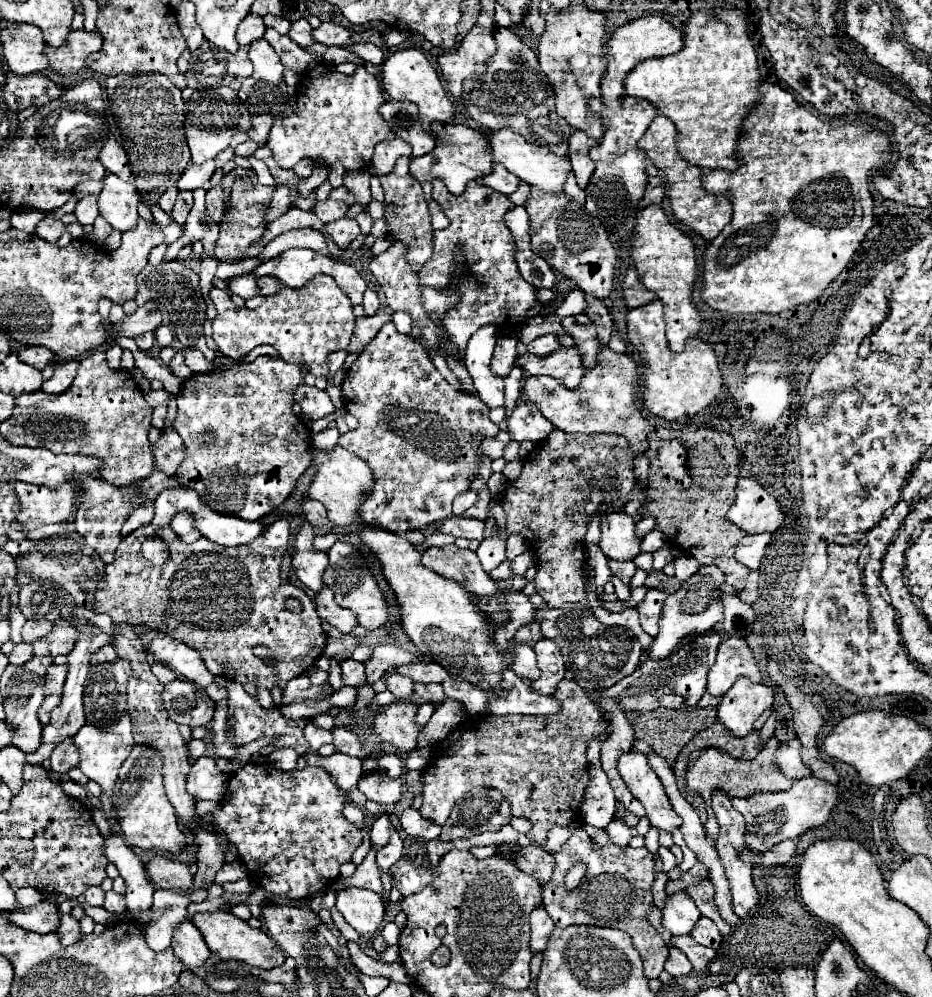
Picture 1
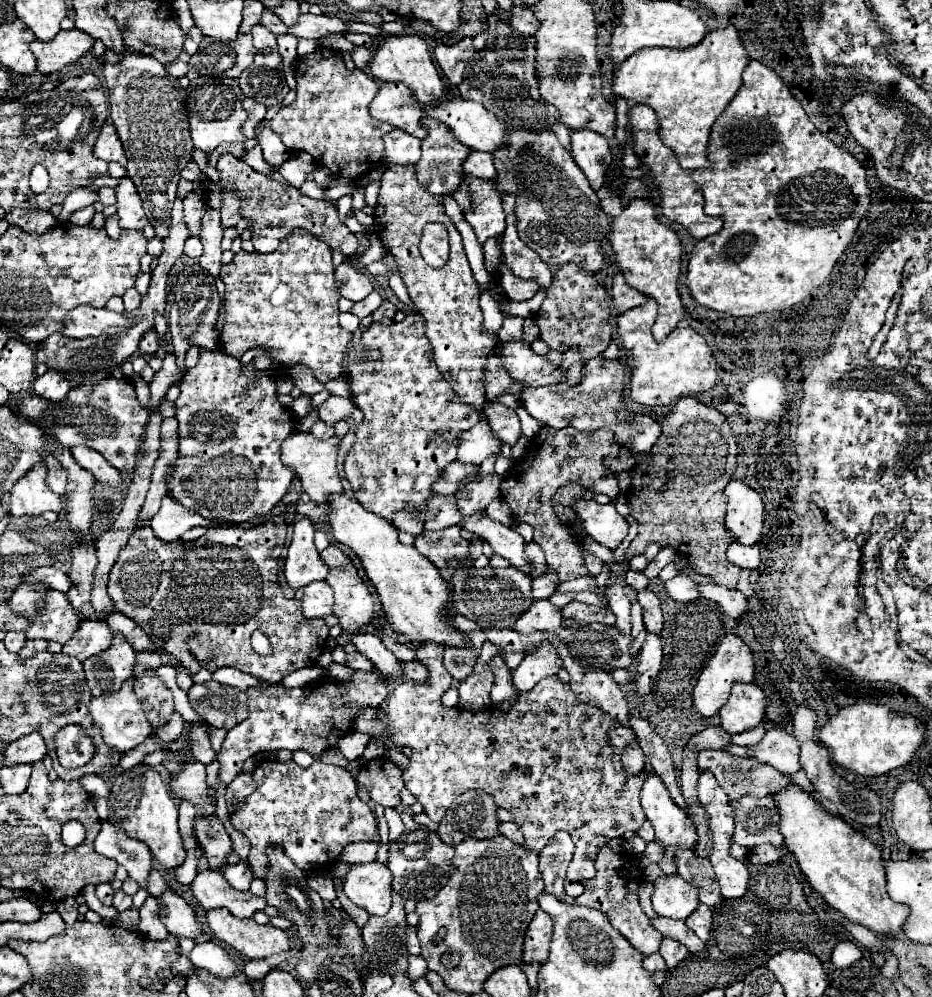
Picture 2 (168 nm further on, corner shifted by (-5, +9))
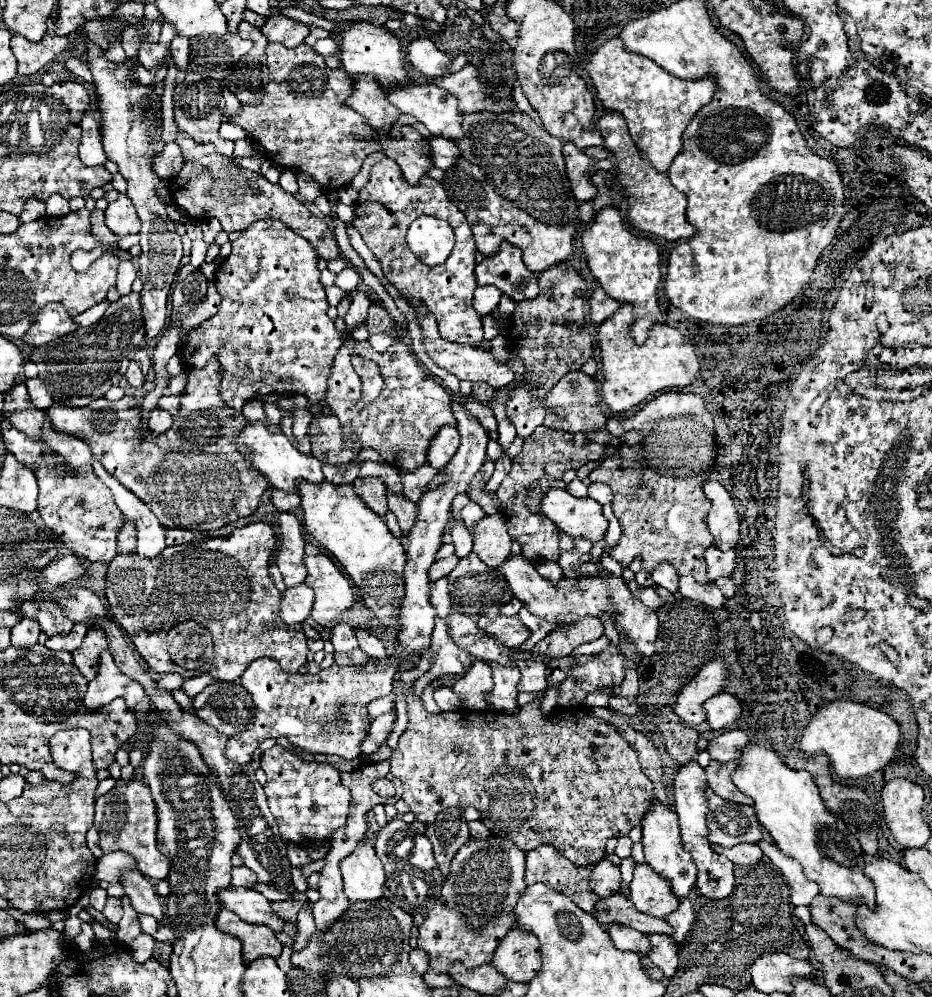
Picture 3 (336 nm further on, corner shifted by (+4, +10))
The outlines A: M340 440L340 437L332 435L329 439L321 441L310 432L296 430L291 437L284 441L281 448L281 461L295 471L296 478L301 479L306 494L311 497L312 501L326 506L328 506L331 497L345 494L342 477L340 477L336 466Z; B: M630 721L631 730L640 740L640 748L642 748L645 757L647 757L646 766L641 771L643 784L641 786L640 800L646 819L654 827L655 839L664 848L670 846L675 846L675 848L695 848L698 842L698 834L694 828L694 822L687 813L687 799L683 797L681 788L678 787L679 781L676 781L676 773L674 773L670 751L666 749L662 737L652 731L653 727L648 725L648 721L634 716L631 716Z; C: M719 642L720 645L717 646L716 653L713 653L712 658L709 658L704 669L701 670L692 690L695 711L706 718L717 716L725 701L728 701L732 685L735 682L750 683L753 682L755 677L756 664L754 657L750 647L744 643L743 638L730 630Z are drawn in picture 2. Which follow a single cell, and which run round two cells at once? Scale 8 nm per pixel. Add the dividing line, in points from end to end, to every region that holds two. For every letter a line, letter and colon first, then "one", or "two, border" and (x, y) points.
A: one
B: two, border (646, 765), (659, 776), (671, 798), (686, 810)
C: one

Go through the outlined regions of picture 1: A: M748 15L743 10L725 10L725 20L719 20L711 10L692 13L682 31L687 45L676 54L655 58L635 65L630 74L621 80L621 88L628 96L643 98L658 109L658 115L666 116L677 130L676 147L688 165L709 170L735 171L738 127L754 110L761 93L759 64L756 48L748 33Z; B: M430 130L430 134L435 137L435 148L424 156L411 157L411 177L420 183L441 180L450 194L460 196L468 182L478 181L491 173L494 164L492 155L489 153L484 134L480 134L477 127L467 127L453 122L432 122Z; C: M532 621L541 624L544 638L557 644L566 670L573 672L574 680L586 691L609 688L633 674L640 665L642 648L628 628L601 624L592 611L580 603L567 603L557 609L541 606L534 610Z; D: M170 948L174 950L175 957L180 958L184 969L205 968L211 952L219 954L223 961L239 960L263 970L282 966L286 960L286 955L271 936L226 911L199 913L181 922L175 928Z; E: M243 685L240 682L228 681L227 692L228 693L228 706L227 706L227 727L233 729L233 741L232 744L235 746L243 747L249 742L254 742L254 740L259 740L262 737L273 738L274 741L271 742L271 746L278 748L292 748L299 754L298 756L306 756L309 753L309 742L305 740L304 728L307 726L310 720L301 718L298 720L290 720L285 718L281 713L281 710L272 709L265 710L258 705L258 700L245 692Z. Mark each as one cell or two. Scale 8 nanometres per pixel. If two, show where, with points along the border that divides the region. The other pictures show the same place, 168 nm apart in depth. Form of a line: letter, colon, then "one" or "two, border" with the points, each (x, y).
A: one
B: one
C: one
D: two, border (189, 920), (202, 935), (210, 952)
E: one

